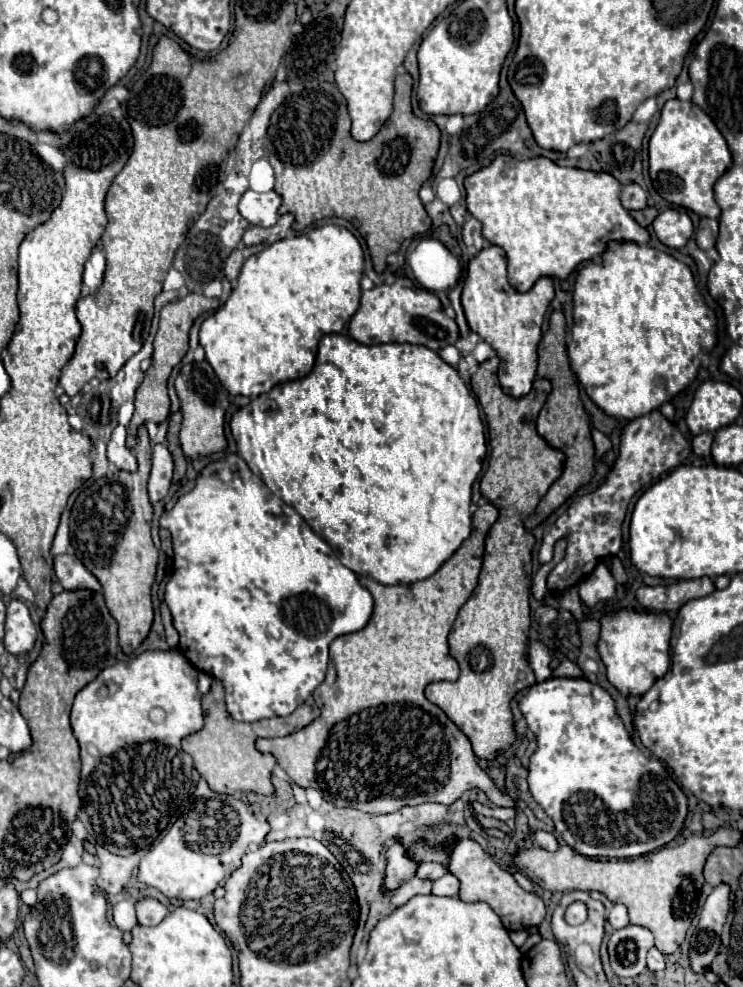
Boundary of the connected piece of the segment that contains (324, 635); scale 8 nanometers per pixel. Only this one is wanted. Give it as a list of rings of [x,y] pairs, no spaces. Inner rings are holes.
[[[232,454],[224,460],[208,464],[202,474],[196,478],[194,490],[180,496],[176,506],[170,512],[164,512],[160,518],[160,526],[168,528],[172,532],[172,546],[174,546],[174,574],[170,582],[166,584],[166,604],[172,612],[174,628],[180,634],[178,652],[182,652],[200,672],[212,674],[224,684],[226,690],[226,706],[234,720],[238,722],[258,722],[262,718],[274,718],[274,716],[288,716],[292,714],[300,704],[306,702],[306,698],[322,684],[326,676],[328,666],[328,646],[336,636],[350,634],[362,630],[372,614],[372,596],[370,592],[360,586],[358,576],[348,570],[340,560],[334,556],[332,548],[322,540],[308,524],[306,520],[288,504],[284,504],[276,494],[268,490],[268,486],[260,480],[260,476],[252,474],[246,462]],[[318,544],[324,544],[324,552],[318,550]]]

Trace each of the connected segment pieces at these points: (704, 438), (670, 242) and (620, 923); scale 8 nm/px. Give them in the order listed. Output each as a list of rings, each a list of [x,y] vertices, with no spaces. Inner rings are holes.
[[[702,432],[698,436],[694,436],[692,440],[692,450],[696,456],[710,456],[710,446],[712,446],[712,440],[714,440],[714,434],[712,432]]]
[[[676,208],[662,210],[654,218],[652,226],[654,226],[654,232],[656,232],[658,240],[664,246],[674,248],[674,250],[680,250],[694,232],[690,216],[684,210],[676,210]]]
[[[614,904],[610,914],[608,914],[608,922],[618,930],[618,928],[624,928],[630,924],[628,920],[628,908],[624,904]]]

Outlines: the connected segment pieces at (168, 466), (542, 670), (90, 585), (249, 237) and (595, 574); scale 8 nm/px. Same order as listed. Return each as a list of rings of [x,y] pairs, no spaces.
[[[164,444],[154,446],[154,456],[152,456],[152,472],[148,480],[148,494],[152,502],[158,502],[166,498],[170,484],[172,484],[172,456]]]
[[[530,642],[528,646],[528,660],[530,660],[530,666],[536,674],[536,680],[548,680],[550,678],[550,668],[548,668],[548,662],[550,662],[550,654],[548,650],[544,648],[544,644],[540,642]]]
[[[60,554],[54,558],[54,572],[64,590],[72,592],[72,588],[88,588],[92,592],[102,592],[98,580],[82,566],[82,562],[72,554]]]
[[[252,226],[252,228],[248,228],[248,230],[244,232],[242,242],[244,242],[246,246],[254,246],[254,244],[262,244],[262,242],[266,242],[266,238],[268,238],[268,230],[266,230],[266,228]]]
[[[600,562],[590,572],[590,576],[584,582],[580,582],[580,598],[586,606],[594,606],[600,600],[612,598],[614,592],[616,592],[616,580],[604,562]]]

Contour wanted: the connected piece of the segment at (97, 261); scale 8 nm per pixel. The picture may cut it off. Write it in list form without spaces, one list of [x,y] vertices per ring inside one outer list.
[[[94,248],[92,256],[88,258],[86,266],[84,266],[84,286],[88,288],[88,294],[92,296],[104,278],[104,270],[106,270],[106,260],[104,260],[104,252],[100,248]]]

